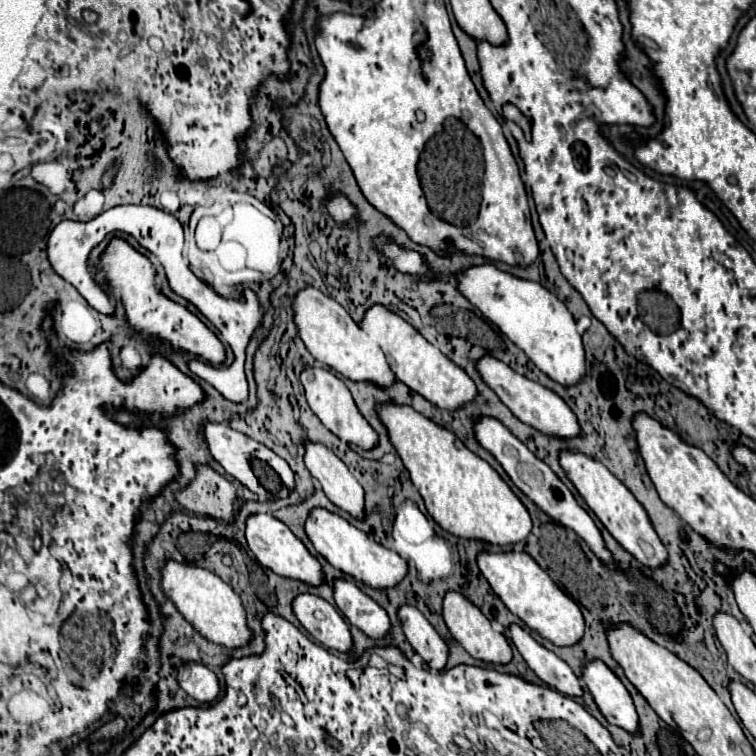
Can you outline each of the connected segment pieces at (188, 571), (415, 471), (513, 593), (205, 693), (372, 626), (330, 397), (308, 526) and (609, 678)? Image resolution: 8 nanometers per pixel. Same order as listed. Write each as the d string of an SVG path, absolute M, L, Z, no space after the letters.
M167 561L163 567L161 585L171 599L175 595L175 605L179 607L181 615L205 639L217 645L223 645L227 649L239 649L253 641L253 631L247 625L247 615L245 615L241 597L233 591L231 585L221 581L215 573L195 567L195 565L181 565L177 561Z
M381 405L379 417L387 425L391 443L409 469L411 481L419 489L429 515L441 529L455 537L477 539L499 547L519 543L531 533L533 523L521 499L487 461L463 443L457 445L457 437L451 431L407 405Z
M517 551L481 553L477 557L477 565L507 609L517 615L529 629L537 631L543 639L557 647L571 647L583 639L585 619L581 609L553 583L553 579L535 563L533 557Z
M185 663L179 669L181 687L199 703L213 703L219 695L219 687L211 687L213 673L201 663Z
M335 579L335 603L351 625L371 639L383 639L391 633L391 621L383 607L367 597L353 581Z
M305 369L301 373L301 383L305 387L305 393L307 393L307 403L309 407L313 409L313 413L321 419L321 423L331 431L335 433L337 437L345 443L357 445L365 451L373 449L379 445L379 435L377 431L369 425L369 421L359 413L347 385L335 377L331 371L325 371L325 369Z
M313 509L307 523L305 523L305 531L311 539L311 543L315 545L315 549L339 571L343 571L345 575L365 583L367 587L373 589L391 589L395 585L399 585L407 573L407 561L401 559L395 551L385 549L383 545L375 543L371 537L367 537L363 531L359 531L357 527L353 527L349 521L345 521L343 517L327 511L327 509Z
M591 661L585 665L583 681L611 725L621 727L631 735L639 735L639 715L635 711L633 699L625 685L603 661Z

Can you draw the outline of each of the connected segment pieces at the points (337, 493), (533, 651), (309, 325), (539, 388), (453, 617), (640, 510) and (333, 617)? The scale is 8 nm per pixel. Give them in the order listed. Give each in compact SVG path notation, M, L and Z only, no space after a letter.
M305 443L305 449L305 465L311 475L321 483L329 501L353 515L355 519L365 519L363 487L347 469L347 465L337 459L337 455L325 445Z
M511 625L511 639L523 655L523 659L527 661L527 665L543 683L567 697L583 695L583 687L579 685L579 679L571 671L571 667L553 651L539 645L525 629L521 629L519 625Z
M305 287L297 293L293 309L299 337L317 361L329 365L351 381L369 381L381 389L387 389L395 383L395 373L387 363L387 355L361 331L361 327L337 301L333 301L315 287Z
M485 355L477 363L477 369L479 369L483 381L499 395L499 399L511 409L511 413L517 419L521 419L525 425L529 425L529 427L545 433L545 435L553 435L557 439L573 439L573 437L581 435L581 425L577 423L577 415L571 411L571 407L555 391L519 375L509 365L495 359L493 355Z
M449 591L443 599L443 619L451 631L451 635L455 637L455 641L473 657L485 663L493 663L493 665L507 665L513 659L513 651L509 641L505 639L503 633L493 631L491 621L471 603L467 601L461 593Z
M561 451L561 467L567 471L567 477L573 481L589 509L599 517L599 521L607 527L607 531L621 543L625 551L629 551L641 565L649 569L663 567L669 561L665 545L655 533L645 507L633 497L633 493L599 461L571 451Z
M297 595L293 601L293 611L301 625L323 643L327 649L349 653L353 647L351 631L341 613L329 605L325 599L315 595Z

